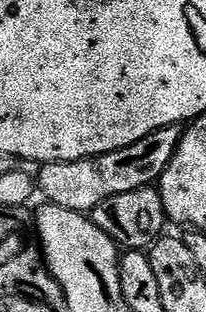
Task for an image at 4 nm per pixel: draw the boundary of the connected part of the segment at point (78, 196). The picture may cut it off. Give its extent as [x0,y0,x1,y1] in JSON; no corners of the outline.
[35,125,182,214]

